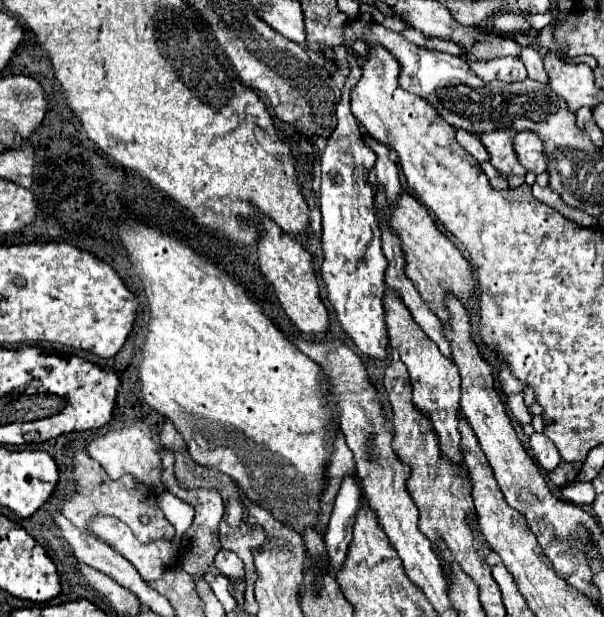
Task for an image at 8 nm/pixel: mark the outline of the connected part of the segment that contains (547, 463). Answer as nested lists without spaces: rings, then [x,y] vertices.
[[[532,425],[523,427],[523,430],[528,436],[531,435],[531,450],[537,462],[547,471],[555,469],[561,462],[561,457],[551,440],[543,432],[534,432]]]

